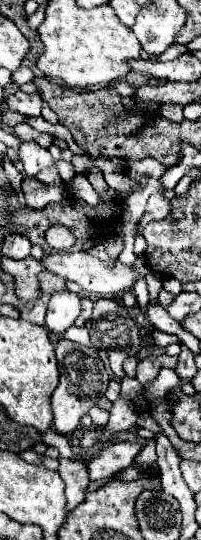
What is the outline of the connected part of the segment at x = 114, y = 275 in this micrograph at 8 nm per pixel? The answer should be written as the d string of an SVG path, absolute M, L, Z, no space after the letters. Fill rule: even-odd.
M78 251L78 253L52 253L52 255L44 255L40 259L44 271L50 271L66 281L76 281L82 285L82 289L86 291L92 291L92 293L98 293L98 295L116 295L116 293L122 293L122 291L128 291L134 287L134 283L138 281L138 277L144 277L146 273L150 273L150 267L146 265L144 259L138 259L134 267L126 267L122 265L120 261L114 263L114 267L110 263L102 263L100 259L84 253L84 251Z

